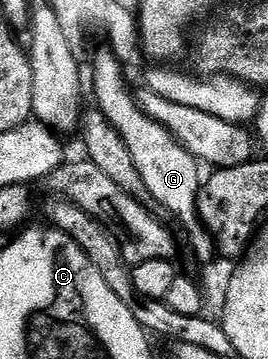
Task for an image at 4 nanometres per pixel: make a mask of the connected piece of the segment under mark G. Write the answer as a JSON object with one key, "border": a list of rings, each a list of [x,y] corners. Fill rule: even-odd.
{"border":[[[104,49],[93,59],[93,95],[97,98],[96,110],[105,114],[105,120],[111,124],[123,137],[127,149],[131,149],[131,157],[135,161],[135,169],[139,169],[139,177],[143,177],[143,185],[147,185],[147,193],[151,193],[153,203],[170,211],[179,222],[185,226],[189,234],[189,245],[193,249],[193,255],[201,263],[209,263],[217,255],[217,244],[213,242],[212,236],[205,230],[197,213],[197,194],[201,191],[203,182],[202,164],[187,149],[179,145],[179,141],[159,121],[155,121],[150,115],[145,114],[141,108],[138,96],[129,92],[129,83],[125,80],[126,68],[113,55],[109,49]]]}

